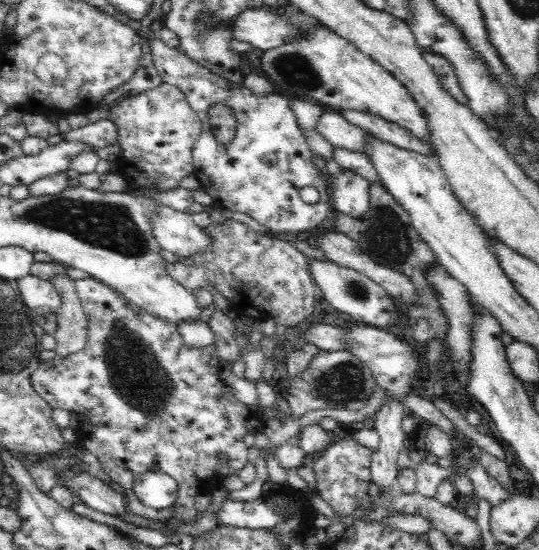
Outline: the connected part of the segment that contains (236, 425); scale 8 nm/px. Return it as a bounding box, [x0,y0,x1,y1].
[30,278,265,522]

